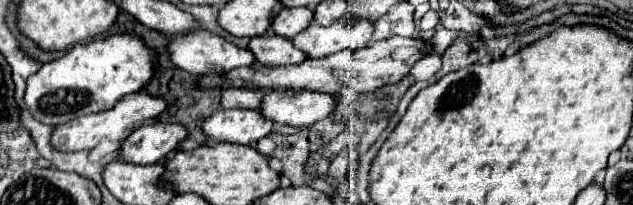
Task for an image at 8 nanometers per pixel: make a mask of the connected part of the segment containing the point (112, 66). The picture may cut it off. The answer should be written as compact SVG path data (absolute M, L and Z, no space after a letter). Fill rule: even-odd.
M110 35L86 45L72 47L60 59L44 63L28 77L24 103L30 115L46 125L62 125L82 115L106 111L124 95L140 91L154 73L154 51L148 49L136 35Z

